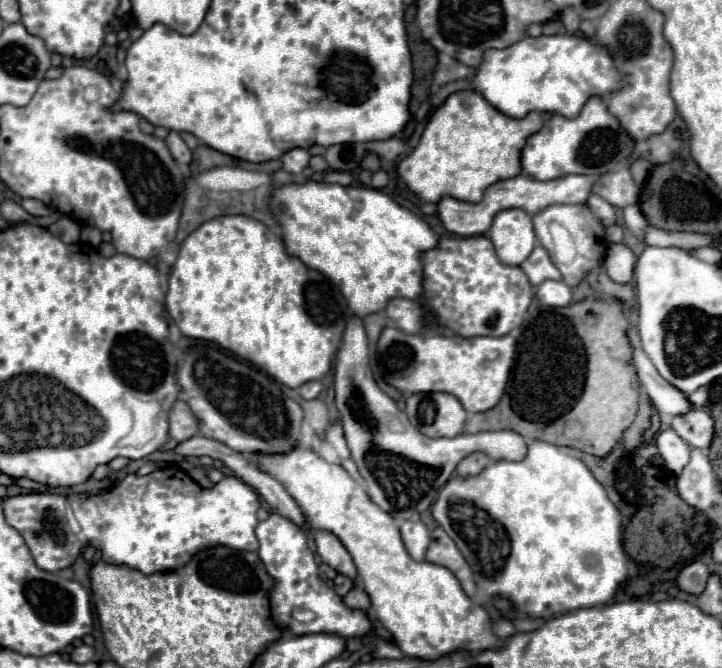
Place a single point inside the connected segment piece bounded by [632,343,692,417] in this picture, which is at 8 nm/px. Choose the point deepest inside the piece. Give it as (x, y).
(661, 394)

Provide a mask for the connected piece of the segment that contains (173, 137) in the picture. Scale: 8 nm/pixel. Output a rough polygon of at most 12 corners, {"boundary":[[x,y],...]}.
{"boundary":[[170,131],[166,145],[178,163],[188,165],[192,151],[176,131]]}

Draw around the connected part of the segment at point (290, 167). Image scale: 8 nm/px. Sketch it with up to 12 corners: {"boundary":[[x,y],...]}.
{"boundary":[[292,149],[284,153],[282,169],[300,175],[308,165],[306,149]]}

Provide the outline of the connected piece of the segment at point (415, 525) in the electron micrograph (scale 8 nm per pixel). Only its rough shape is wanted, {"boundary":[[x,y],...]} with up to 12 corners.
{"boundary":[[422,521],[400,525],[410,557],[422,561],[430,541]]}

